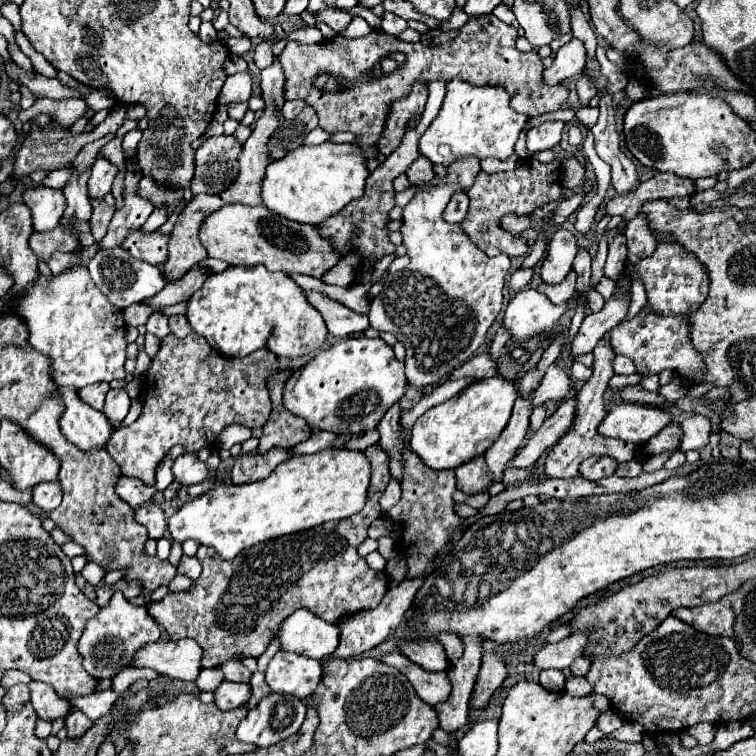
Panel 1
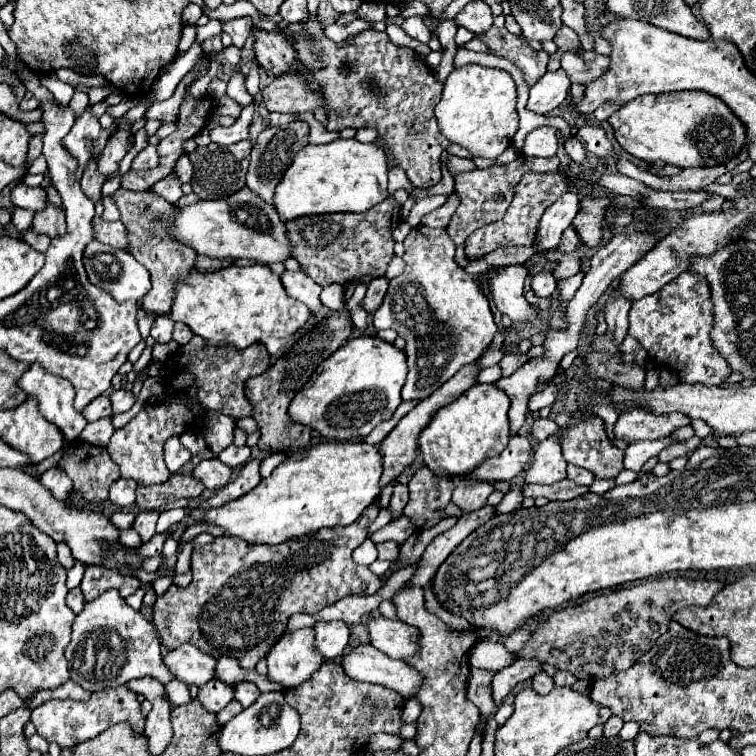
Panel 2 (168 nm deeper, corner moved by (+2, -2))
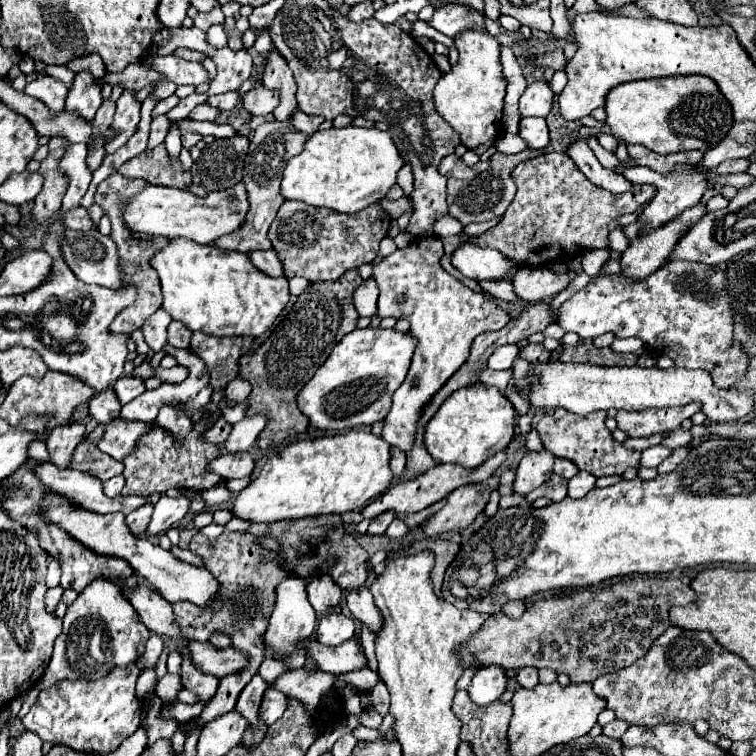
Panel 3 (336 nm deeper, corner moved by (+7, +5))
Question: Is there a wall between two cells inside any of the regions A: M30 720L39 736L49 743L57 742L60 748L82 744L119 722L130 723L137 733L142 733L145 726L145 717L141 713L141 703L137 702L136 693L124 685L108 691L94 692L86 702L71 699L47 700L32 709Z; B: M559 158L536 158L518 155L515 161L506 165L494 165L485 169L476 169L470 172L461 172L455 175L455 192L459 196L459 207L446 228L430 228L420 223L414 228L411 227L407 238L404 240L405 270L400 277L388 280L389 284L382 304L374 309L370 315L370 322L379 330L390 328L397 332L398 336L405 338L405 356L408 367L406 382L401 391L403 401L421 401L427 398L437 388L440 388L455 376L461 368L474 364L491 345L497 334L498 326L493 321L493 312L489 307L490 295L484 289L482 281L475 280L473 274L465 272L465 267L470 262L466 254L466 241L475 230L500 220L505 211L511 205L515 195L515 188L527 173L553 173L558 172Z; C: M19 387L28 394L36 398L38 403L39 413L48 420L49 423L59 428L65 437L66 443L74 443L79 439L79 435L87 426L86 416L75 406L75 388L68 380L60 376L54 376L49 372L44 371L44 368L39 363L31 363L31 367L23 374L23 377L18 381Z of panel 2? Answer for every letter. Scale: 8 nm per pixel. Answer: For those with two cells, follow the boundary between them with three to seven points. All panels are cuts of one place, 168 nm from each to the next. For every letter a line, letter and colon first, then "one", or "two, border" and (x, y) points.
A: one
B: two, border (446, 228), (446, 234), (455, 247), (454, 261), (463, 268)
C: one

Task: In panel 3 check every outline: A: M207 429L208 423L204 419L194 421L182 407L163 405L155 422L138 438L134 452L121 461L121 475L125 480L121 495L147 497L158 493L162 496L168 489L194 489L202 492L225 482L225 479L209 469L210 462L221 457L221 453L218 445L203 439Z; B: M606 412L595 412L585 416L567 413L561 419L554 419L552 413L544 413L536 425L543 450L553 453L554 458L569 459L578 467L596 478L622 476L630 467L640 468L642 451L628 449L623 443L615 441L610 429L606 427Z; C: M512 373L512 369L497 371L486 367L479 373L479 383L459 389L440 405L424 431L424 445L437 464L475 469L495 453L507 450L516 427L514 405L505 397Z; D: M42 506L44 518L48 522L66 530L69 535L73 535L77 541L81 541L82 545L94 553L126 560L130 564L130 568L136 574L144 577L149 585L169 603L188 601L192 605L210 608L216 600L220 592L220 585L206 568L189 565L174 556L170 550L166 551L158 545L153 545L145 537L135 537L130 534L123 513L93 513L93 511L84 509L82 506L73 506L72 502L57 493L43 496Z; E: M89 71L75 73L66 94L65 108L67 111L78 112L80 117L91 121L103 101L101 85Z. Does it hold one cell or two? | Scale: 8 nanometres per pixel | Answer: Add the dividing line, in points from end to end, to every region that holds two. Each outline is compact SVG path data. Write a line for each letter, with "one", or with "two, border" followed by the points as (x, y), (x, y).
A: two, border (194, 421), (188, 434), (180, 440), (165, 427), (154, 422)
B: one
C: two, border (479, 383), (493, 386), (504, 394)
D: one
E: one

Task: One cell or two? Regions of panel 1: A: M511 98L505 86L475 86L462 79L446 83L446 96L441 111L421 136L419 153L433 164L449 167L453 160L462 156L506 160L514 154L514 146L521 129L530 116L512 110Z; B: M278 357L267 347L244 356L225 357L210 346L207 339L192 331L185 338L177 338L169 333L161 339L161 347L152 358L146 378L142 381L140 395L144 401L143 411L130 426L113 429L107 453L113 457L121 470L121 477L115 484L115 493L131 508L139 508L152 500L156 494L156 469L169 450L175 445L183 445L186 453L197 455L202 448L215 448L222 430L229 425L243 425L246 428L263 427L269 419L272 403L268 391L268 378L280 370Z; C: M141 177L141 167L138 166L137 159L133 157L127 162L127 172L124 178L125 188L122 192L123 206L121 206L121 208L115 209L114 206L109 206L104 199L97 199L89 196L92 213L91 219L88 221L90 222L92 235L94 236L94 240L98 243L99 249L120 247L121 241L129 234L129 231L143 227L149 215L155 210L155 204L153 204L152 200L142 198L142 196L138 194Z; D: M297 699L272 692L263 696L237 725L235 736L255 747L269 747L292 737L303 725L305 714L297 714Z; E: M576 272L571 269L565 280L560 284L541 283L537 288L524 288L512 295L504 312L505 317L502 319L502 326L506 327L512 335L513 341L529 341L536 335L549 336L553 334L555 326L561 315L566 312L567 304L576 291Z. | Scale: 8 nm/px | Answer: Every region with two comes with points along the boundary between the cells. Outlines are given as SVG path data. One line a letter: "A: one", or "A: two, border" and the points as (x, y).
A: one
B: two, border (122, 475), (138, 477), (147, 485), (153, 486)
C: two, border (116, 209), (108, 223), (106, 232), (98, 243)
D: one
E: two, border (533, 289), (544, 293), (556, 304), (566, 304)

